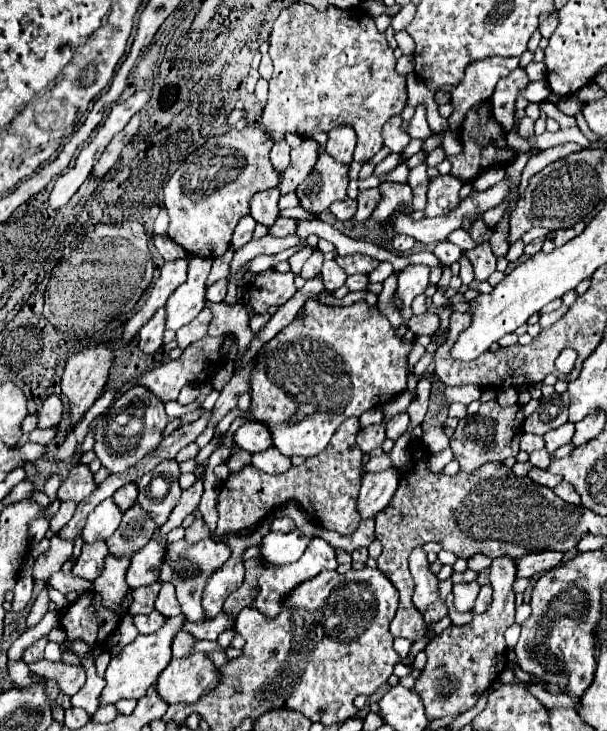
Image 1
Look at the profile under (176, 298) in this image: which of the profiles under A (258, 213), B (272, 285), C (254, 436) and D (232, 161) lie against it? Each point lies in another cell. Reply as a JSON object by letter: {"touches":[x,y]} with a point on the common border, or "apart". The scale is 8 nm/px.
{"A":"apart","B":"apart","C":"apart","D":{"touches":[199,256]}}

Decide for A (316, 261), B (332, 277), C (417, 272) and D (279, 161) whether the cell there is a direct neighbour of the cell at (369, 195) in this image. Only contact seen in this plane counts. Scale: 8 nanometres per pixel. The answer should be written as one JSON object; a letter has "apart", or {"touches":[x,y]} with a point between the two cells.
{"A":"apart","B":"apart","C":"apart","D":"apart"}

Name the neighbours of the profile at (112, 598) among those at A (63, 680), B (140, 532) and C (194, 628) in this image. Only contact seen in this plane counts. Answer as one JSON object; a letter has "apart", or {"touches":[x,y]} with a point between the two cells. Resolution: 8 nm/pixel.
{"A":"apart","B":{"touches":[118,557]},"C":"apart"}

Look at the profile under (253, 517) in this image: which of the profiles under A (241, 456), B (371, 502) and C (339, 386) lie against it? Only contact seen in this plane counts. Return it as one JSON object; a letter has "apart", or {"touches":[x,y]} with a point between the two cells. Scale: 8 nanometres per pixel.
{"A":{"touches":[240,469]},"B":{"touches":[356,500]},"C":{"touches":[332,435]}}

